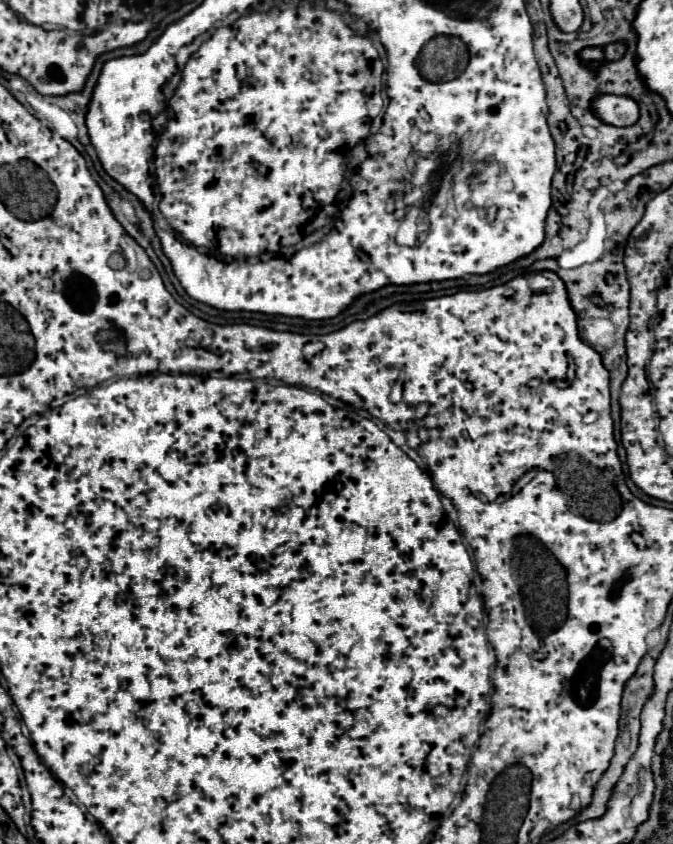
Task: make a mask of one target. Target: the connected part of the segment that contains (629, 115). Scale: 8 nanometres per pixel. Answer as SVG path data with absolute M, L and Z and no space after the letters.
M601 94L593 100L595 114L611 126L633 126L639 120L639 106L633 98Z

